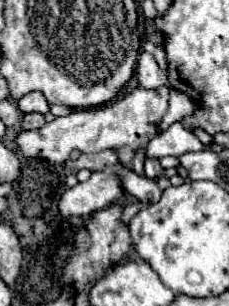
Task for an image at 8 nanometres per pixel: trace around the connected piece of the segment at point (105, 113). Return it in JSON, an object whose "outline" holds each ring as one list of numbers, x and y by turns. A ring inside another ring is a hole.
{"outline":[[136,87,132,93,116,99,98,109,72,111,66,117,56,117,36,131,22,131,16,139,20,151,32,159,46,159,50,163,68,161,70,153,78,149,80,153,98,153,104,149,120,149,124,145,134,151,146,149,148,141,158,135,158,125,168,109,168,87,144,89]]}

